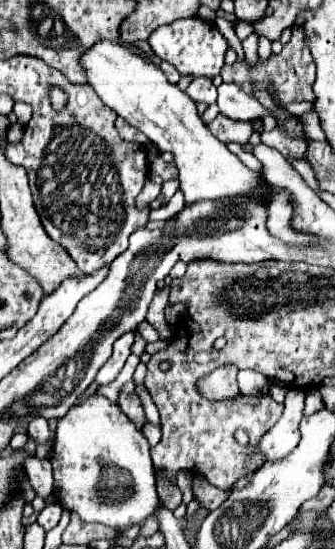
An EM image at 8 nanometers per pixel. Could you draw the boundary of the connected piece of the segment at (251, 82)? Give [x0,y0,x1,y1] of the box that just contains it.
[221,26,315,104]

